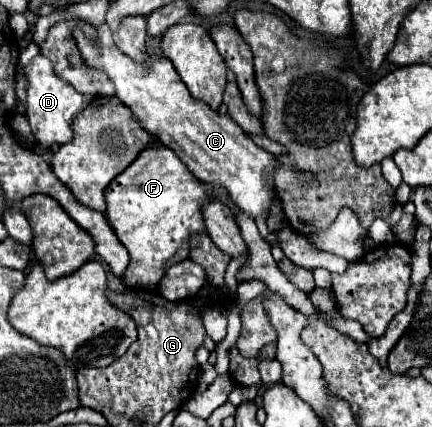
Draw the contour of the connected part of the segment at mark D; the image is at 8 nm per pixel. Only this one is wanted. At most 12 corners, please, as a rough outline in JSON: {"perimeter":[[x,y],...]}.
{"perimeter":[[37,55],[27,119],[45,147],[73,139],[73,119],[93,97],[59,79]]}

